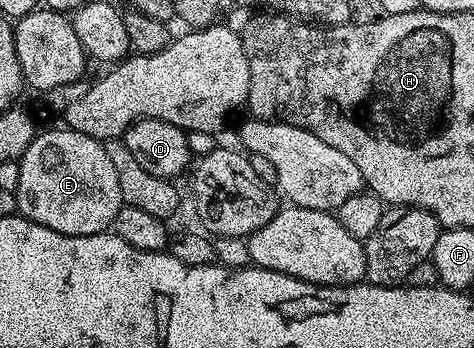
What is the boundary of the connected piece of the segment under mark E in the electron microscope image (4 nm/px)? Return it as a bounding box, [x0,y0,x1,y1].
[18,128,124,236]

